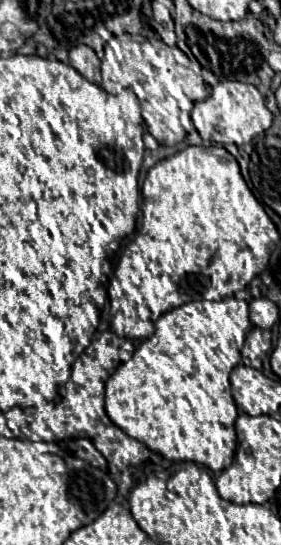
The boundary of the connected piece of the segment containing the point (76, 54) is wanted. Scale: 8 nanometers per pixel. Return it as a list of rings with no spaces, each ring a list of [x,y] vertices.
[[[79,44],[79,46],[71,48],[69,50],[69,64],[81,76],[85,76],[87,80],[99,82],[99,58],[97,58],[97,54],[89,46]]]

